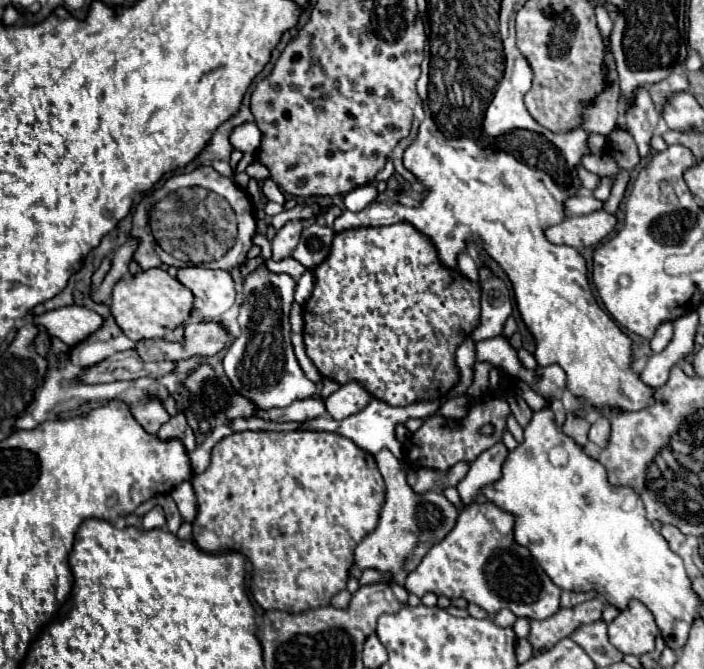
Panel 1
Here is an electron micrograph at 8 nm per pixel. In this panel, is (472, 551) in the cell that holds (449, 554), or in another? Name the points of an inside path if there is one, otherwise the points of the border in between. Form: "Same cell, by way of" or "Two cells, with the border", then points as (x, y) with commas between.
Same cell, by way of (462, 557)

